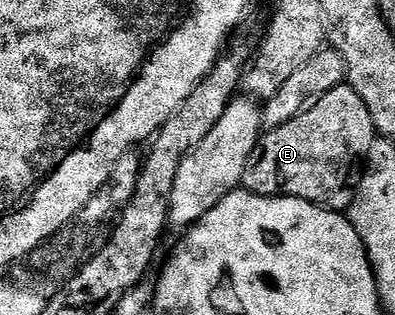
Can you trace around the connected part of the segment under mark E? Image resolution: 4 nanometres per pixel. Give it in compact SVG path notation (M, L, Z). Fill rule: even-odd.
M348 85L336 87L327 93L327 97L315 101L312 109L302 111L299 117L287 121L287 125L279 125L275 130L262 134L247 161L241 187L256 195L290 195L326 207L329 211L348 212L361 184L363 171L358 164L368 156L377 138L377 127L371 121L371 113L367 113L367 105L363 105L363 97Z

